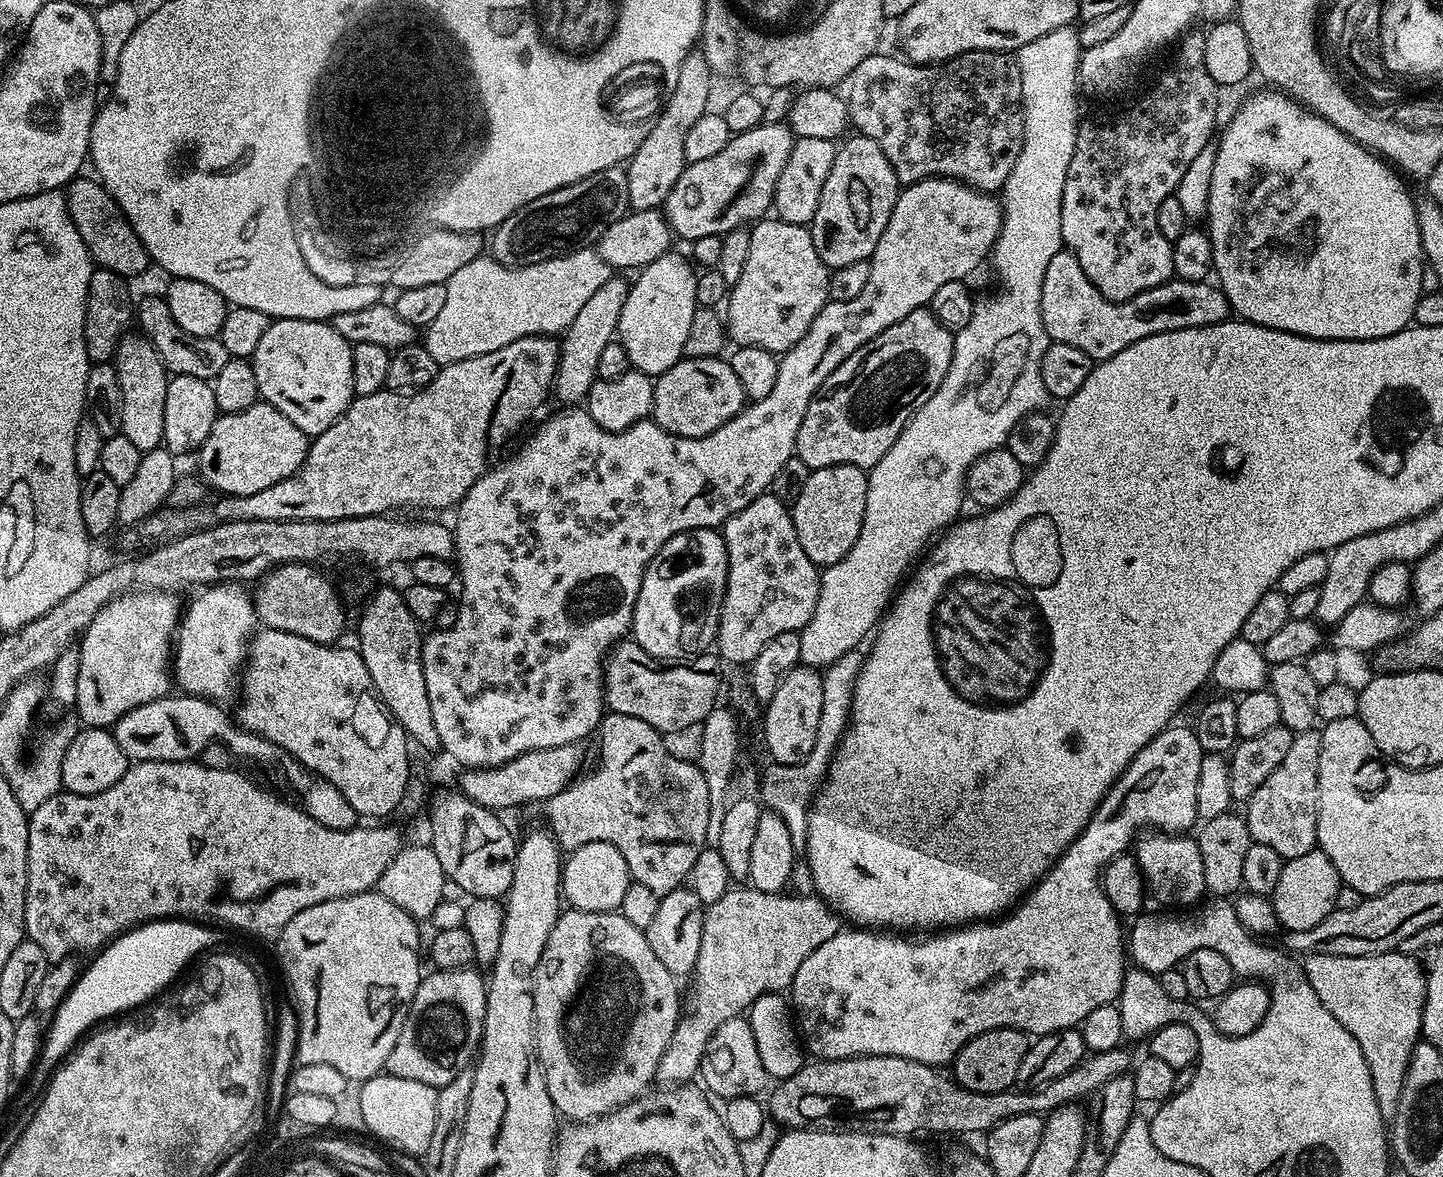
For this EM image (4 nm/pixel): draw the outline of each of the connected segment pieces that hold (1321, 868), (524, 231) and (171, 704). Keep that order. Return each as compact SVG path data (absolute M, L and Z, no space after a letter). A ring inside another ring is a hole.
M1313 850L1293 860L1284 860L1282 874L1276 876L1278 886L1270 889L1270 901L1273 912L1279 920L1279 927L1288 932L1310 930L1322 922L1330 913L1336 911L1342 889L1342 881L1338 870L1334 870L1334 862L1326 858L1326 854Z
M620 166L607 168L577 184L542 194L542 198L534 198L534 202L526 202L511 212L491 233L490 252L508 268L534 266L549 256L563 256L565 252L589 247L629 211L627 171Z
M169 694L146 702L130 714L126 714L114 725L114 735L118 746L128 755L129 761L139 762L141 760L191 760L195 761L196 756L207 744L217 740L225 744L234 755L240 760L249 760L252 764L258 764L262 768L268 768L278 772L282 779L300 795L299 807L304 809L314 822L322 822L330 830L346 830L355 828L358 824L358 817L354 806L342 798L342 790L335 788L326 778L322 778L317 772L304 768L294 757L274 746L266 738L262 738L253 732L247 732L244 728L228 718L223 712L219 703L205 700L202 696L189 696L187 694Z

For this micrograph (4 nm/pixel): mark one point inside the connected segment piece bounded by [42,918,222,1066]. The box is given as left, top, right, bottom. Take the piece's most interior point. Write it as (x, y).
(132, 968)

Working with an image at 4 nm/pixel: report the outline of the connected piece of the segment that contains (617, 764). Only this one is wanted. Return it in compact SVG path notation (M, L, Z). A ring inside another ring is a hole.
M608 712L600 722L598 737L600 736L600 761L596 764L596 769L592 773L581 775L572 781L572 784L562 790L562 794L554 794L554 798L543 801L544 816L548 819L547 827L556 838L557 844L561 849L571 850L581 848L590 842L606 842L612 844L626 858L628 875L633 881L642 886L650 886L654 894L660 897L668 892L673 892L681 887L691 877L694 862L698 862L698 854L708 844L708 823L710 822L710 790L706 786L706 778L702 774L699 763L683 760L680 756L675 756L670 749L664 745L665 737L650 722L642 722L642 718L630 718L630 714L618 714L617 712Z

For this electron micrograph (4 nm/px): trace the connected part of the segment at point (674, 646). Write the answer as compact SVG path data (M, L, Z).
M699 528L698 530L690 530L682 534L674 534L670 538L670 542L666 542L666 546L662 546L662 550L658 550L658 554L654 554L654 558L648 563L648 569L644 572L642 586L638 590L638 602L634 606L634 618L632 619L632 630L630 633L631 639L635 640L638 646L642 646L642 650L646 650L646 654L650 654L659 660L690 660L693 656L705 655L716 642L718 622L720 621L720 607L722 606L722 598L727 585L728 555L726 554L726 542L717 529Z

